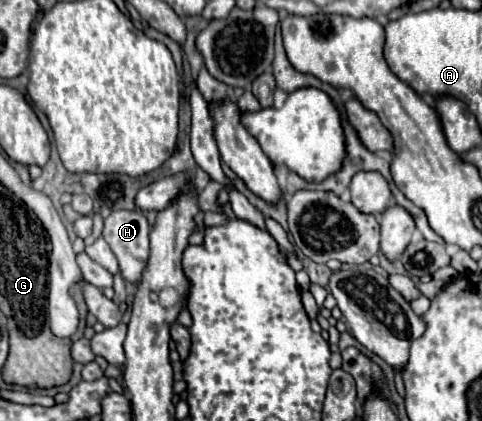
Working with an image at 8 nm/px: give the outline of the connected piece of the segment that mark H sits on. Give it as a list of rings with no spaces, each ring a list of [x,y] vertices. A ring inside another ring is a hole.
[[[117,210],[105,218],[103,238],[111,246],[125,282],[139,286],[149,260],[151,224],[137,210]]]

